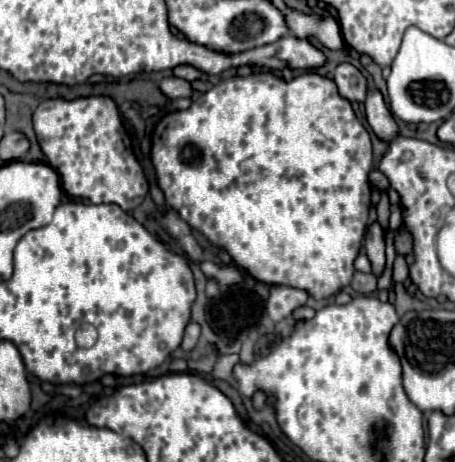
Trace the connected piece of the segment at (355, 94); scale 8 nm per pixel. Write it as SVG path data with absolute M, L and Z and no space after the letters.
M342 63L334 71L334 83L338 87L338 93L346 97L348 101L358 101L362 103L368 93L368 83L366 77L350 63Z

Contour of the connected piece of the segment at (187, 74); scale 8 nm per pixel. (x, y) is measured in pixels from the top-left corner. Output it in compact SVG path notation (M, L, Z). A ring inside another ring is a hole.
M178 65L178 67L172 69L172 73L174 73L176 77L186 79L186 81L196 81L196 79L200 79L200 75L202 75L202 71L198 71L198 69L192 67L192 65Z

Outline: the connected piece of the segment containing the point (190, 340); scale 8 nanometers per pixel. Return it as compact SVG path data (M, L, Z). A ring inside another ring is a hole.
M190 323L190 325L186 327L184 339L182 339L182 349L184 349L186 353L192 351L192 349L196 347L196 343L198 343L198 337L200 337L200 329L198 329L198 325L196 325L196 323Z

